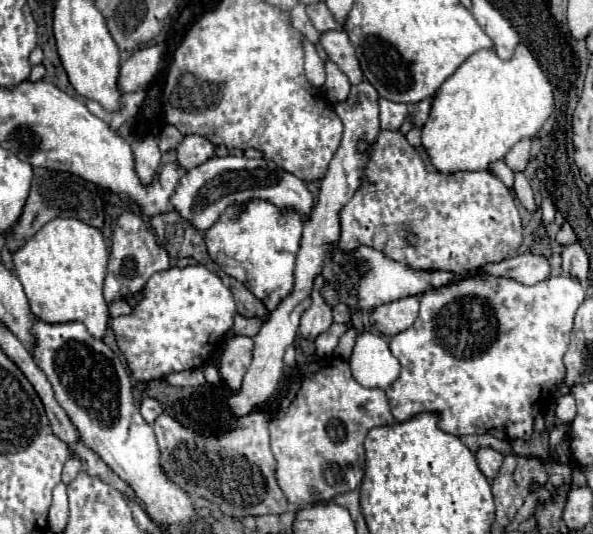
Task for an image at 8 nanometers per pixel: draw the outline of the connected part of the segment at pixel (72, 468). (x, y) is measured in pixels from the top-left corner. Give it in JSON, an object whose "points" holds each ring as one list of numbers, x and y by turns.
{"points":[[70,457,68,461,66,461,66,465,64,465,64,473,62,473,62,483,72,483,74,479,76,479,76,475,80,473,80,459,78,457]]}

